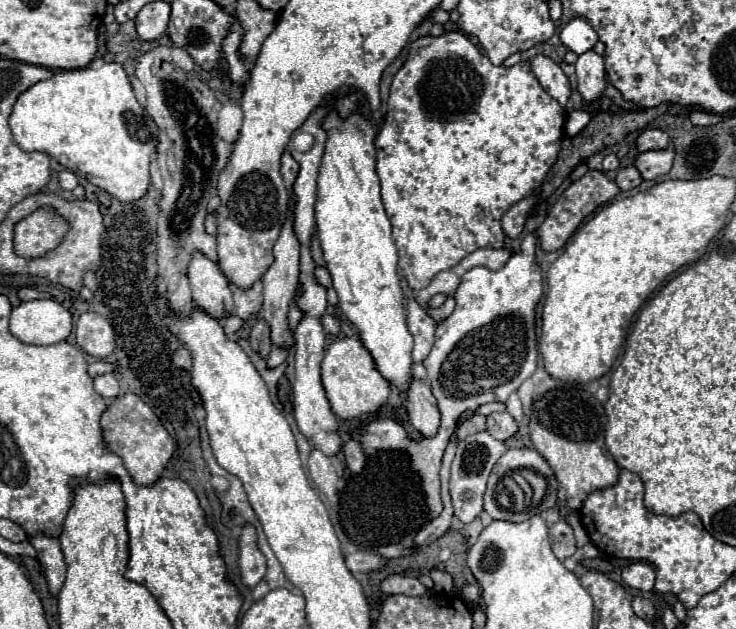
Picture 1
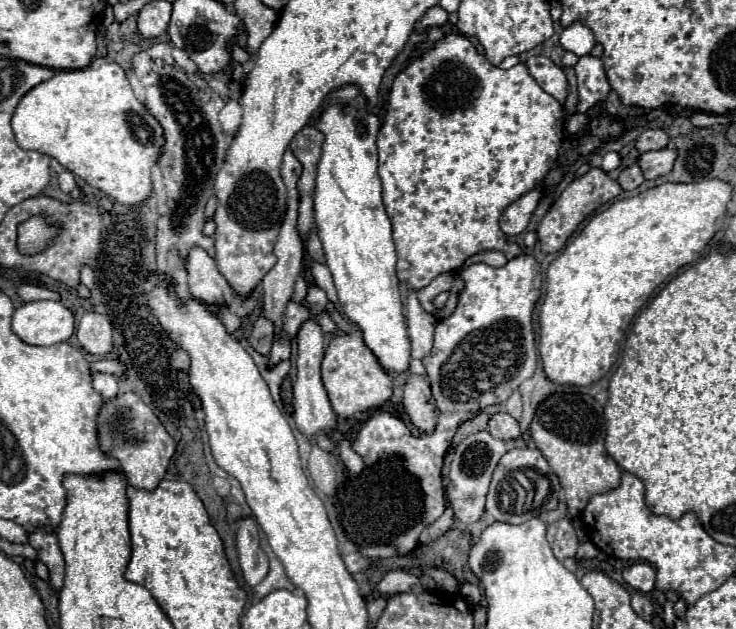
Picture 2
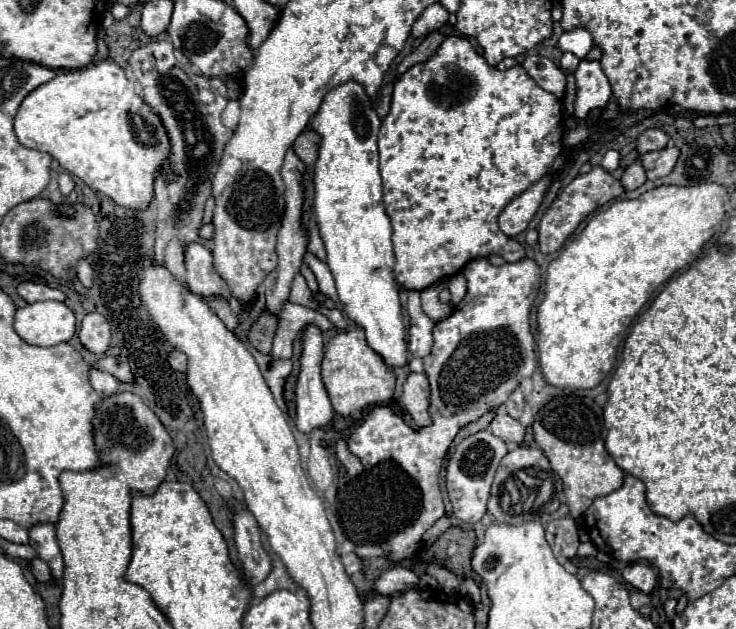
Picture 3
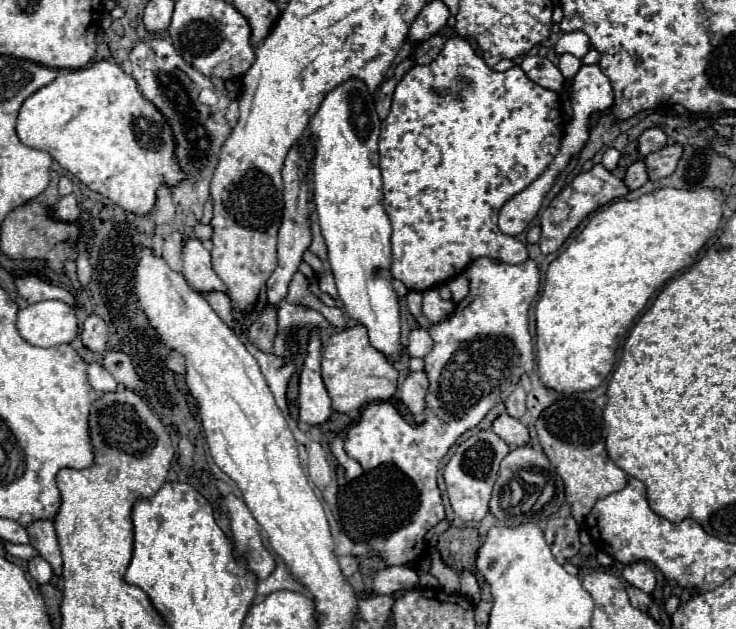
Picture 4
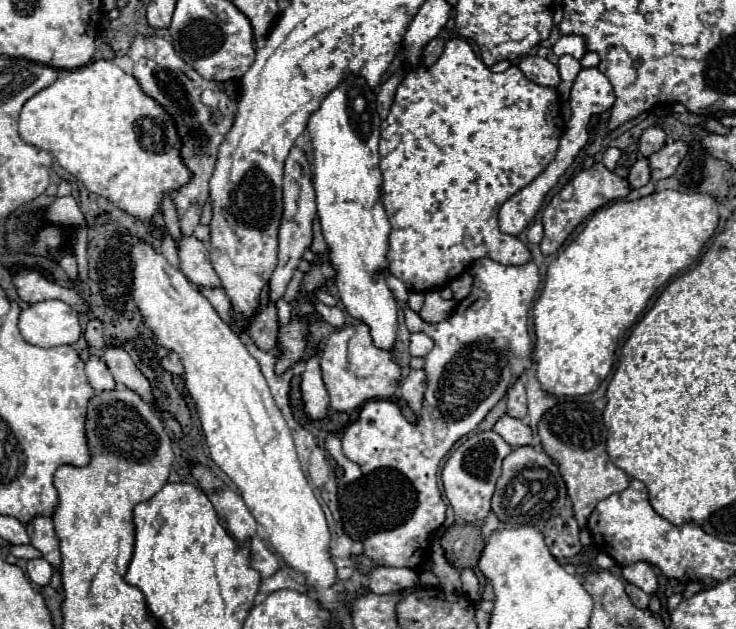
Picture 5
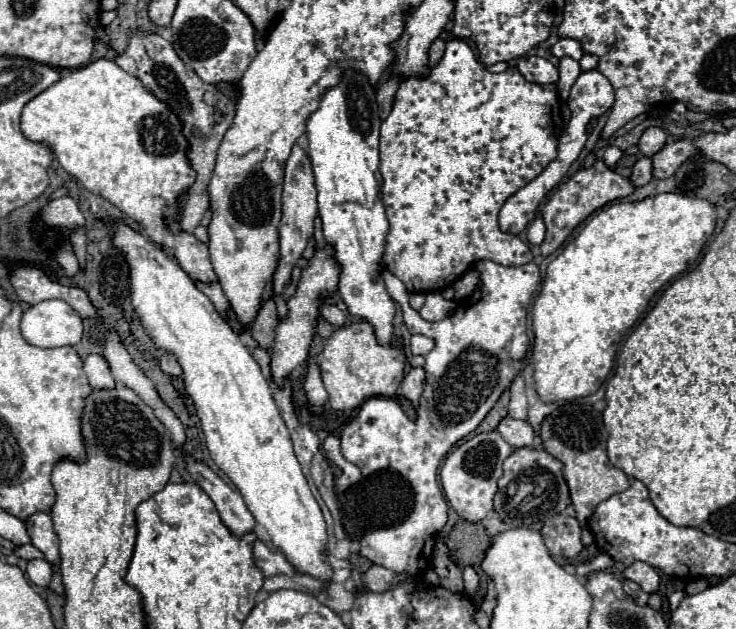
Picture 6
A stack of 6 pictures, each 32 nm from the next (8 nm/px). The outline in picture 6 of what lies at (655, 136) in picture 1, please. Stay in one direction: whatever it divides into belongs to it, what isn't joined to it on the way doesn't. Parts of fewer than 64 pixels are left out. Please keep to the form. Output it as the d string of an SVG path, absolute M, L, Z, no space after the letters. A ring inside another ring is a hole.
M648 128L648 130L642 134L642 138L640 138L640 142L638 142L638 148L640 148L640 152L642 152L644 156L652 158L656 152L662 150L664 144L666 144L666 134L662 132L662 128Z

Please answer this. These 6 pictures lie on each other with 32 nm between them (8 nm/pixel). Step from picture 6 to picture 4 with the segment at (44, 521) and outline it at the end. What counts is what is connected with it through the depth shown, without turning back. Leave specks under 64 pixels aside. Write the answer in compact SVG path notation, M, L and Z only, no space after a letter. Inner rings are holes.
M36 520L28 526L30 544L40 552L40 556L54 568L54 574L60 576L62 572L62 558L58 548L58 538L54 532L52 520Z

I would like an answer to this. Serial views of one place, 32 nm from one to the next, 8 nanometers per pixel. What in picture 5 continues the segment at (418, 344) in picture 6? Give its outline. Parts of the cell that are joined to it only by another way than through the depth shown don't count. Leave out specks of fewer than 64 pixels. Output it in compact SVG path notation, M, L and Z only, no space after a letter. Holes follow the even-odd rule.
M416 332L410 336L410 354L412 356L426 356L434 346L434 340L430 340L426 334Z

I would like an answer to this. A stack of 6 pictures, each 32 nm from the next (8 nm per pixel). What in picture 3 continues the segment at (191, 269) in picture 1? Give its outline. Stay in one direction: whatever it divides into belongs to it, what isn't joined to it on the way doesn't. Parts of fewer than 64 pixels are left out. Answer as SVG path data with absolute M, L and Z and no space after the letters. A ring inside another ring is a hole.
M190 242L184 250L184 266L186 266L186 282L188 288L202 296L226 296L230 298L230 290L226 282L216 274L212 266L212 254L200 242Z

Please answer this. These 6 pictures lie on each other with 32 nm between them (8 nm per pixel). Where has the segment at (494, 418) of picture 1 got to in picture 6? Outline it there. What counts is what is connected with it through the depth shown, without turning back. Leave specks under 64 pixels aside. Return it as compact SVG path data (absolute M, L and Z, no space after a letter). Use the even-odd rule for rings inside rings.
M504 418L498 428L496 428L504 440L514 446L514 448L526 448L526 446L532 446L534 444L534 438L536 438L536 432L534 428L528 424L528 422L522 422L522 420L514 420L514 418Z

